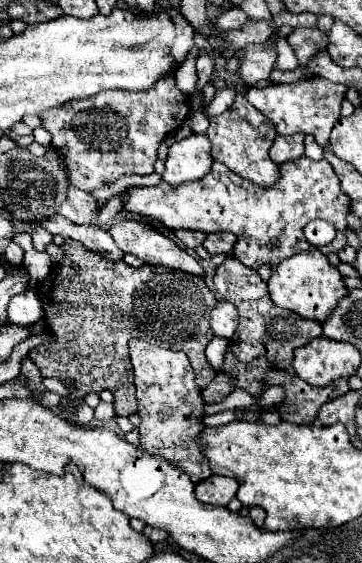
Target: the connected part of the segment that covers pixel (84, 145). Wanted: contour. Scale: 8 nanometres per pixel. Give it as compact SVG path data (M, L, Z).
M176 61L175 70L169 73L167 77L162 78L159 81L157 81L157 83L155 83L155 87L152 87L148 91L134 93L134 92L129 92L129 91L121 90L121 89L104 90L98 93L97 95L92 96L88 99L90 103L89 110L92 110L92 111L75 111L75 109L73 109L73 107L71 107L69 103L65 103L65 105L61 105L59 109L53 109L53 111L45 111L45 113L43 113L43 117L41 117L41 119L43 119L43 127L45 127L45 129L47 129L47 131L49 131L51 135L53 135L53 141L51 141L51 143L53 143L53 147L55 147L55 149L57 149L57 151L59 151L59 153L61 153L61 155L65 157L65 163L67 163L67 167L69 167L69 183L71 183L71 185L75 185L77 189L83 189L83 191L89 191L89 193L91 193L93 189L103 189L103 187L105 187L105 183L113 183L113 181L117 181L117 179L119 179L121 175L133 175L133 173L137 173L137 175L149 175L149 173L153 173L153 165L155 165L155 161L157 161L157 147L159 147L159 143L161 143L163 139L167 139L167 135L171 135L171 133L173 133L175 129L179 129L179 127L181 127L181 125L183 125L183 123L187 121L187 115L189 115L189 111L191 111L191 105L189 105L189 97L187 97L185 93L181 93L181 91L177 89L177 85L175 82L175 71L181 66L183 62L184 61Z

